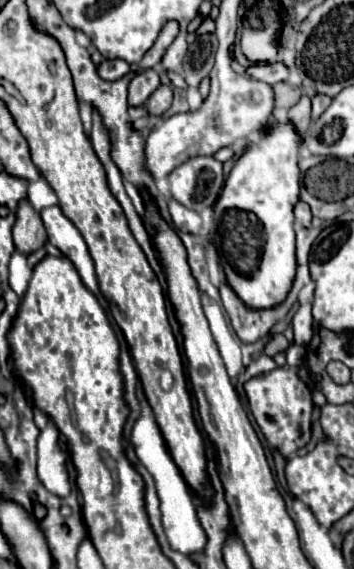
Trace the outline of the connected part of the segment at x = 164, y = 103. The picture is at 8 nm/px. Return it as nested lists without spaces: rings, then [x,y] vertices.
[[[161,85],[151,95],[151,99],[147,101],[145,107],[147,107],[149,115],[163,115],[171,107],[171,101],[173,101],[173,89],[169,85]]]

